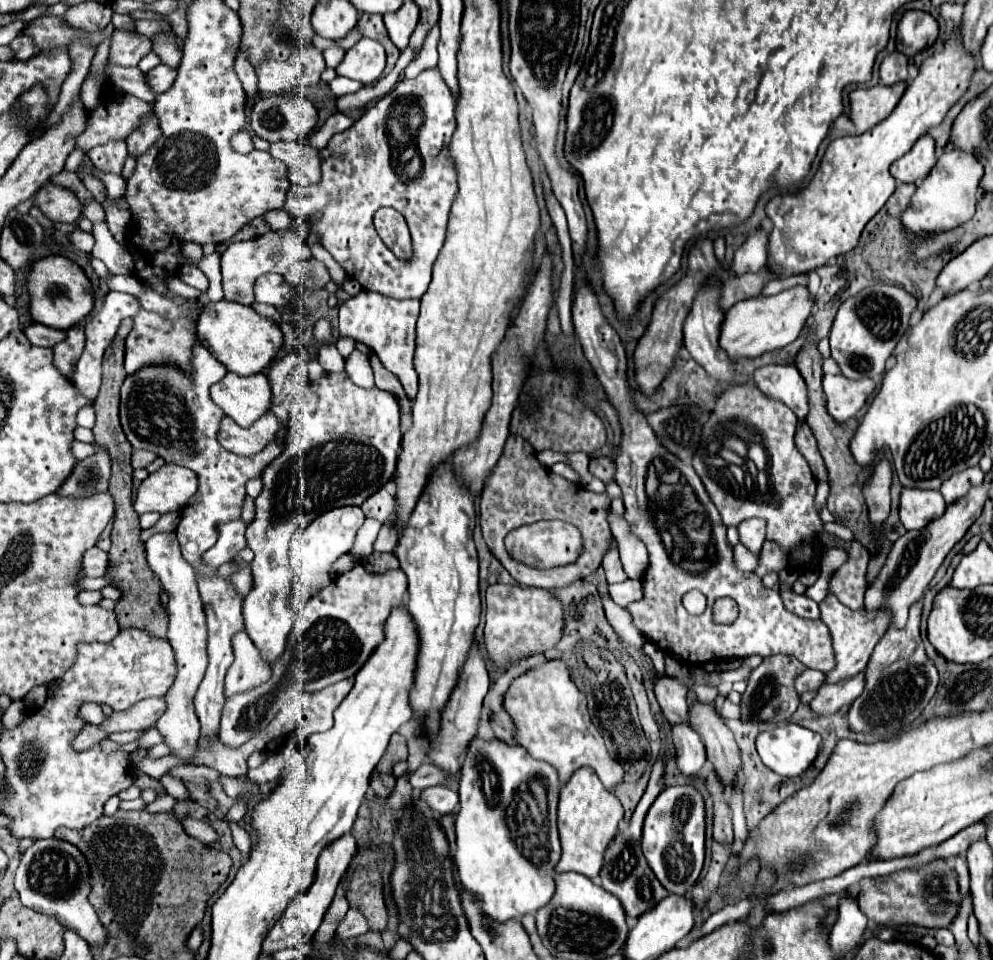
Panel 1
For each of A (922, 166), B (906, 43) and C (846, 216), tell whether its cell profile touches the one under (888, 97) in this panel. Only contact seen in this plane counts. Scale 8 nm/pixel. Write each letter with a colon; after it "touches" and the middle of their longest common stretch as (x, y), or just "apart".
A: apart
B: apart
C: touches (888, 115)

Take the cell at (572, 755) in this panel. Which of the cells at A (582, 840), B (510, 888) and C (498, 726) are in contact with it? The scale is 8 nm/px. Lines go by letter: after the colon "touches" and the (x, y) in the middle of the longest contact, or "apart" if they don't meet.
A: touches (594, 772)
B: touches (541, 760)
C: touches (513, 723)

